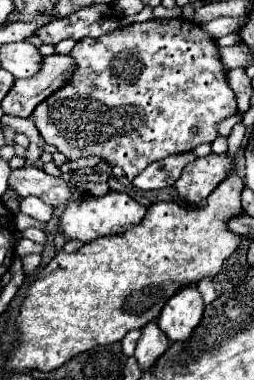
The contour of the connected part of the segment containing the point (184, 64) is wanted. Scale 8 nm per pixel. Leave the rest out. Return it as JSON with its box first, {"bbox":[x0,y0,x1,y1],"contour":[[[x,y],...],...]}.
{"bbox":[30,18,238,180],"contour":[[[174,18],[128,24],[110,36],[78,40],[70,56],[76,62],[72,80],[64,88],[58,88],[54,96],[42,100],[30,118],[42,140],[58,148],[66,158],[102,158],[110,166],[120,166],[128,180],[134,180],[156,160],[190,152],[202,142],[212,142],[218,136],[218,124],[238,110],[214,38],[188,20]]]}

